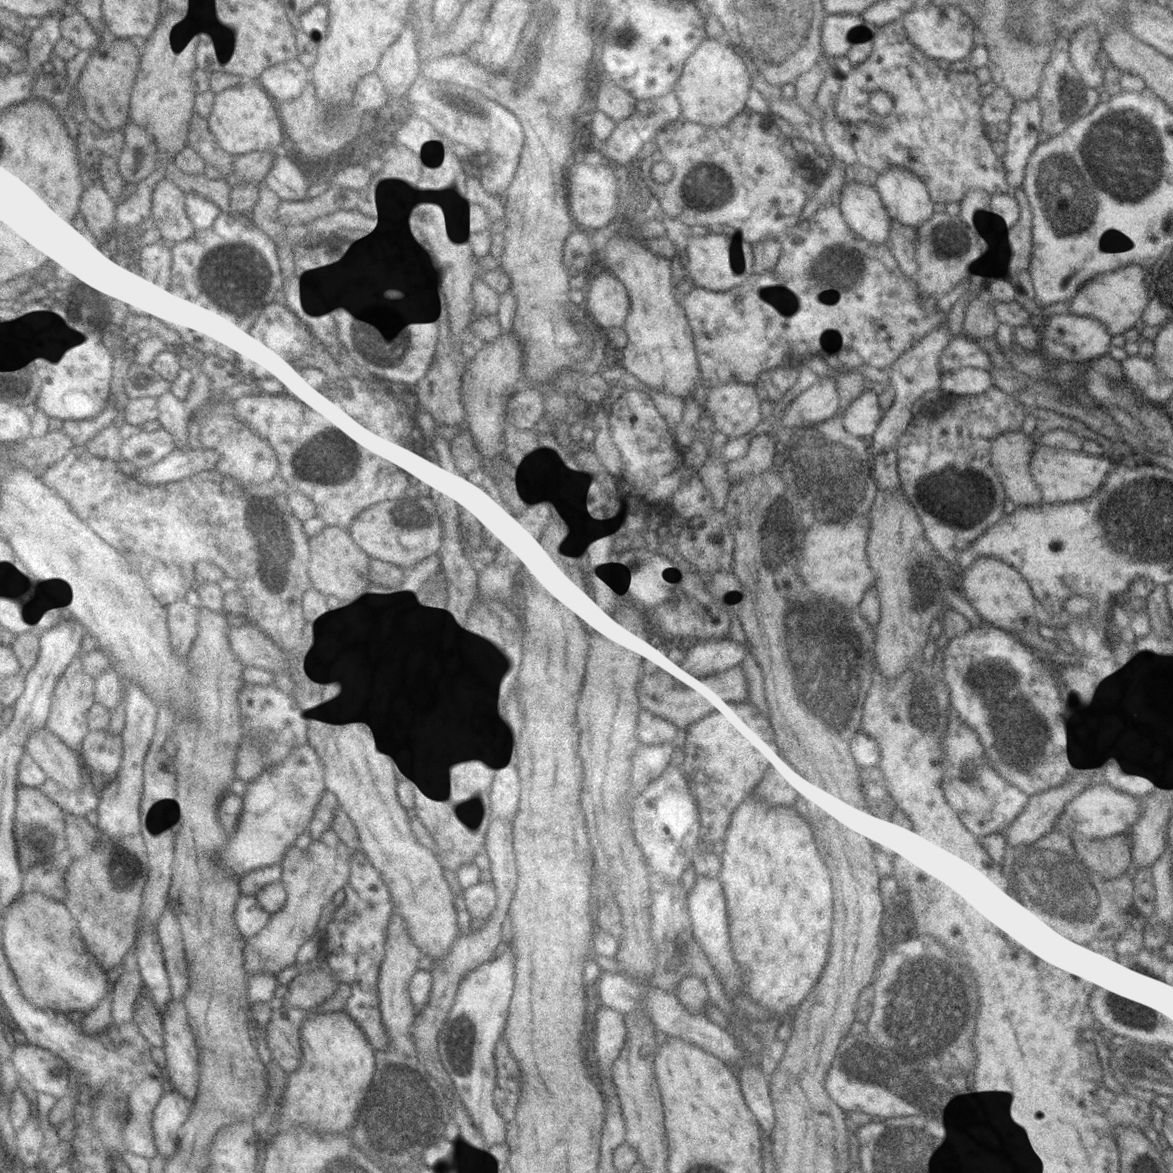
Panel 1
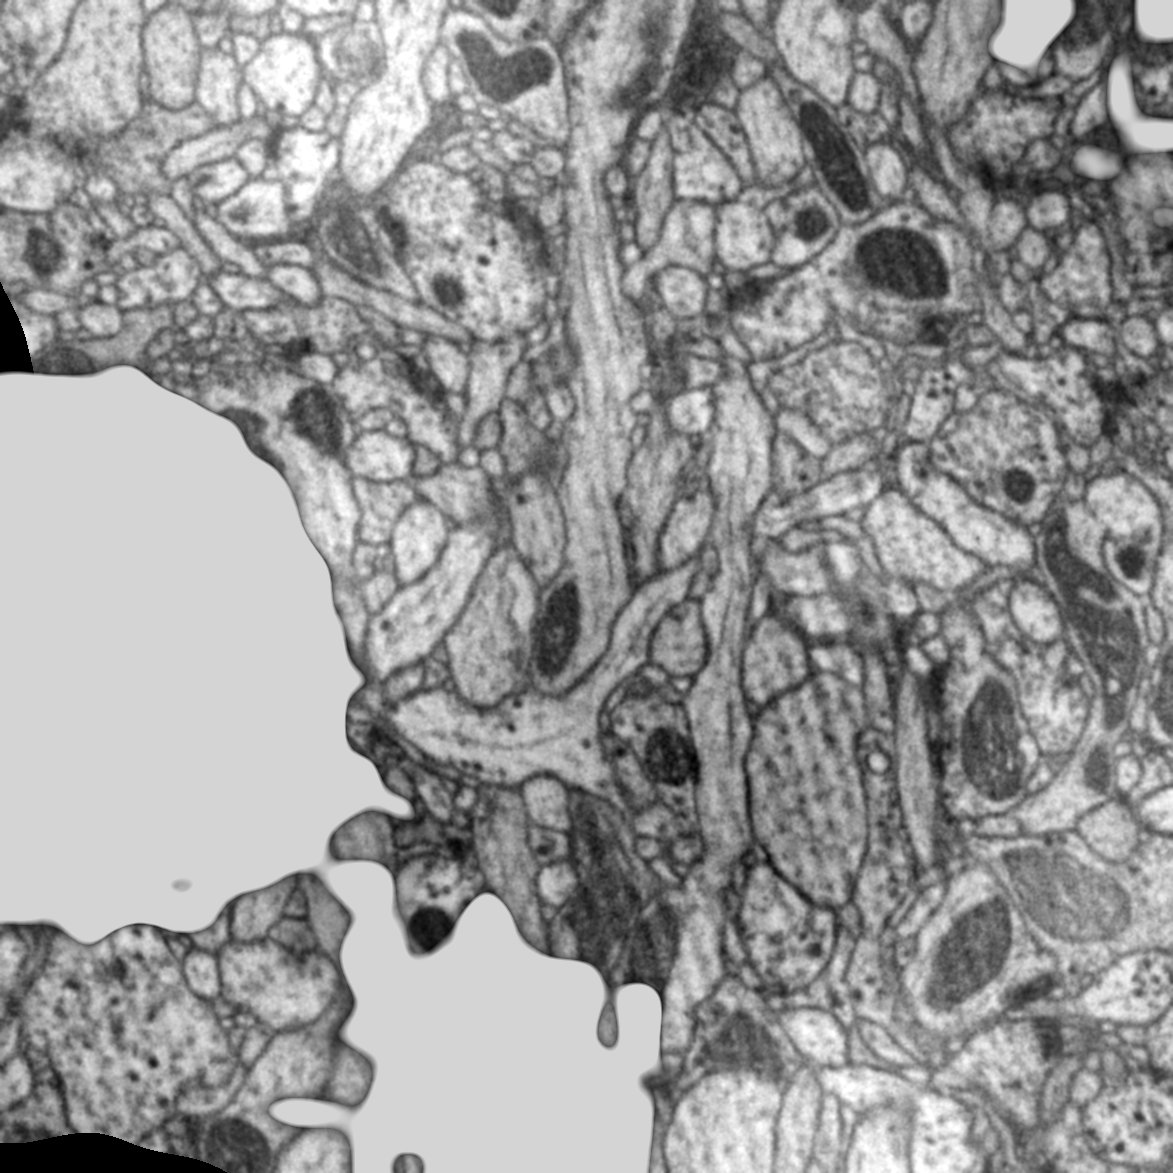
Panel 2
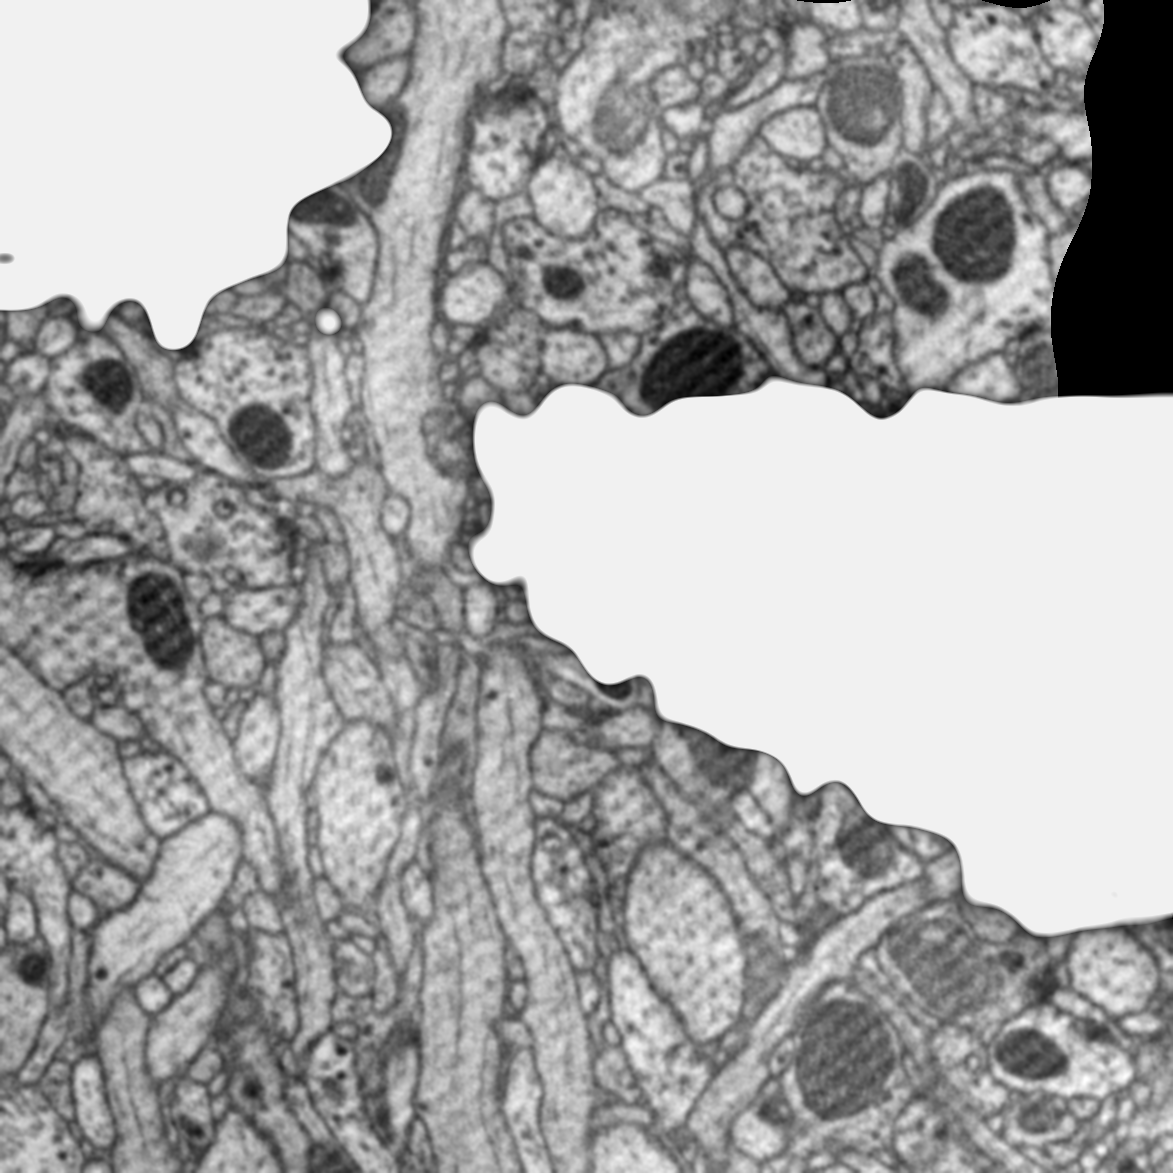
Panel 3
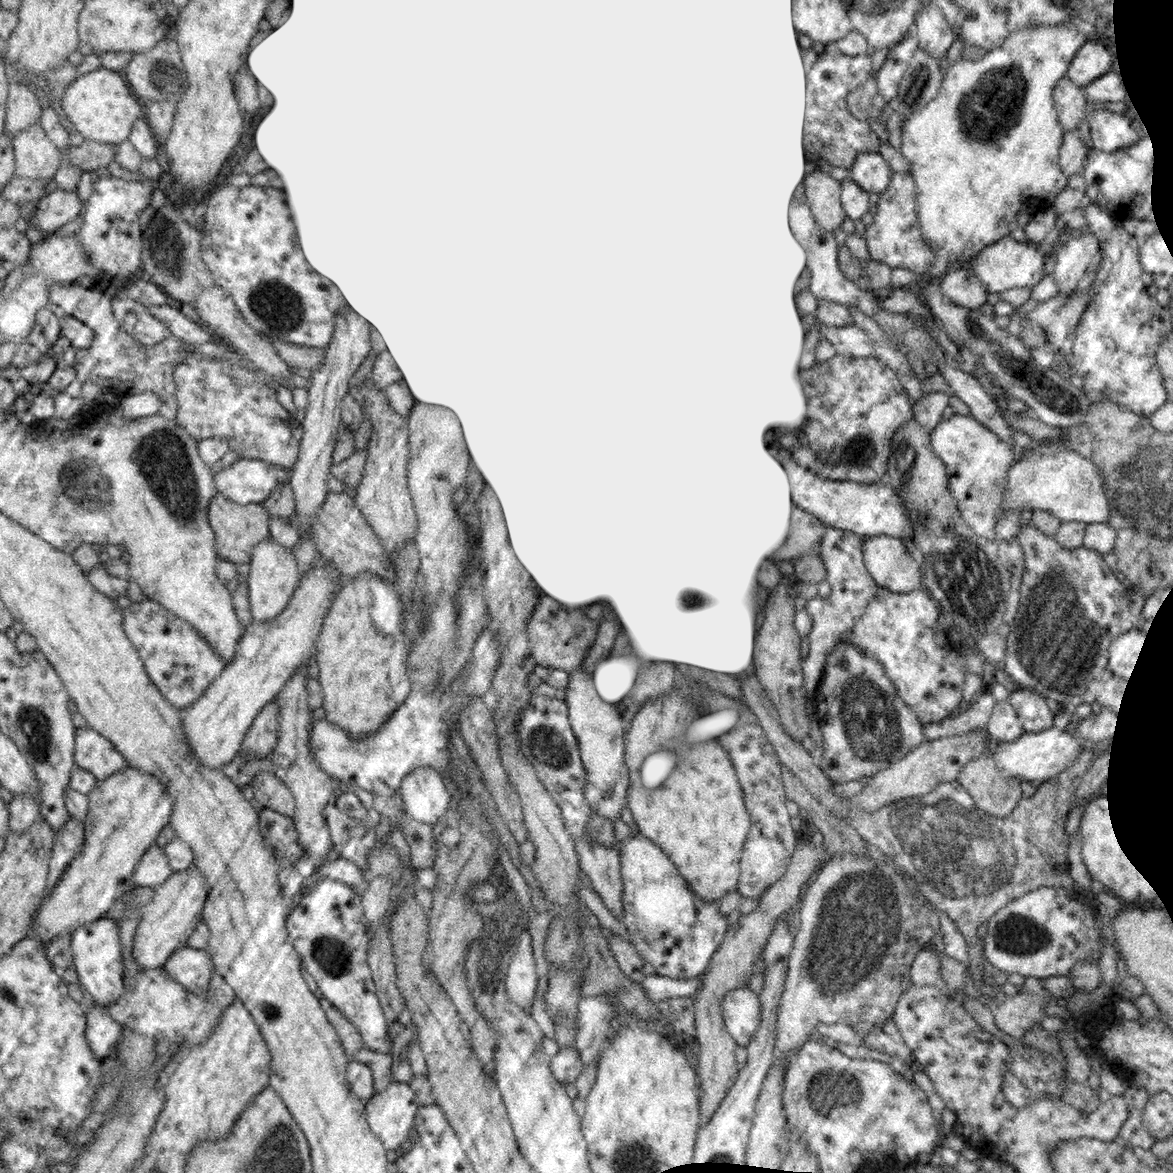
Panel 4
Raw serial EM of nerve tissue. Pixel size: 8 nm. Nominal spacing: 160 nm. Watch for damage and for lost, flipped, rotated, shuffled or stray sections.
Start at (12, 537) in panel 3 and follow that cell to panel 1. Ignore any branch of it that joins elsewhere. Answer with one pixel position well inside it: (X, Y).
(144, 449)

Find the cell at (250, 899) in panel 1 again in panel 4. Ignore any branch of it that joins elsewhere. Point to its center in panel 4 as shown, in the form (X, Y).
(152, 870)

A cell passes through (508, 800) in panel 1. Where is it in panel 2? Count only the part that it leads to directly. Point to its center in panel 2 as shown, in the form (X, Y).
(545, 800)

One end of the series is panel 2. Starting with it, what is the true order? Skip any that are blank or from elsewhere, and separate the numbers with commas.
2, 4, 3, 1

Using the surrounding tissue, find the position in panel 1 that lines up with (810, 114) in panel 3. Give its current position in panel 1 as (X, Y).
(964, 20)

